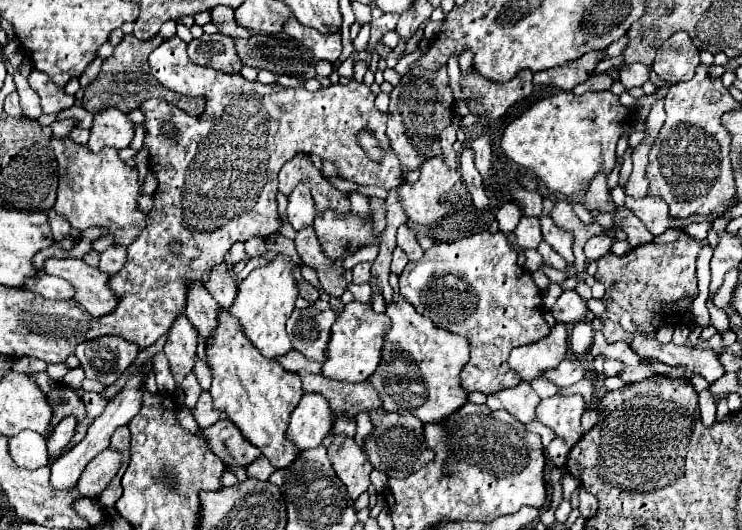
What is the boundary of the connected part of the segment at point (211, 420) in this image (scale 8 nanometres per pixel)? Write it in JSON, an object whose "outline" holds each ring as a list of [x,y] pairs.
{"outline":[[[201,392],[199,400],[197,400],[197,406],[193,408],[193,416],[197,420],[197,424],[201,428],[209,428],[211,424],[215,424],[219,420],[219,410],[213,408],[213,402],[211,402],[211,394],[209,392]]]}

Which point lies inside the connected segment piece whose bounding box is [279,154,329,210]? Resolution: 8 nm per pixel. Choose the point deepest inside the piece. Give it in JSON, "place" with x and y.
{"place":[300,169]}

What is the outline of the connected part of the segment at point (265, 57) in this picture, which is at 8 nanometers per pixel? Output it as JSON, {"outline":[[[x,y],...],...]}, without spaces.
{"outline":[[[261,32],[251,34],[251,38],[235,40],[237,54],[243,64],[253,68],[265,68],[273,74],[287,74],[301,80],[315,78],[315,56],[299,40],[279,34],[265,36]]]}

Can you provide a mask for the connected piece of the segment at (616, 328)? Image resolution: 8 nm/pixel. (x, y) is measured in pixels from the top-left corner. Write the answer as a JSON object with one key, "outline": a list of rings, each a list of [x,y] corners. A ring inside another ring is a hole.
{"outline":[[[681,234],[681,238],[671,244],[651,242],[651,244],[643,244],[629,250],[623,258],[613,258],[613,252],[599,258],[595,280],[605,284],[605,288],[615,286],[611,298],[605,302],[607,310],[601,316],[603,336],[607,338],[607,342],[623,340],[629,344],[627,334],[621,330],[621,324],[619,324],[623,314],[629,314],[633,324],[639,330],[651,334],[655,332],[655,328],[651,326],[651,316],[661,312],[659,302],[675,302],[685,296],[695,298],[698,294],[697,274],[695,274],[696,259],[701,248],[701,242],[689,240],[685,234]]]}

